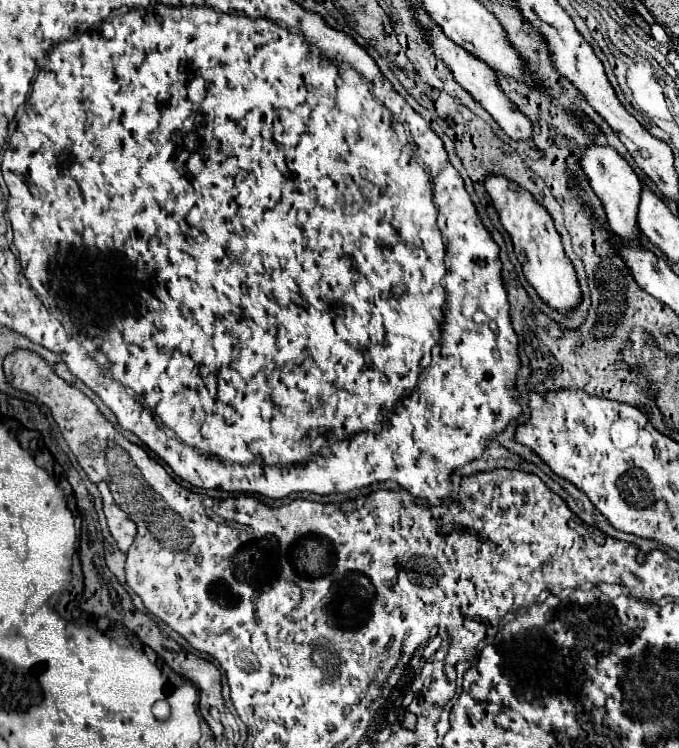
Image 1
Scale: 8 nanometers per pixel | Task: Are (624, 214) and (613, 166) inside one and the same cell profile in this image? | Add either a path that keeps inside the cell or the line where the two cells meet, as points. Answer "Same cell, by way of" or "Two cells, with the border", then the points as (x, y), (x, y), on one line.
Same cell, by way of (620, 181)

